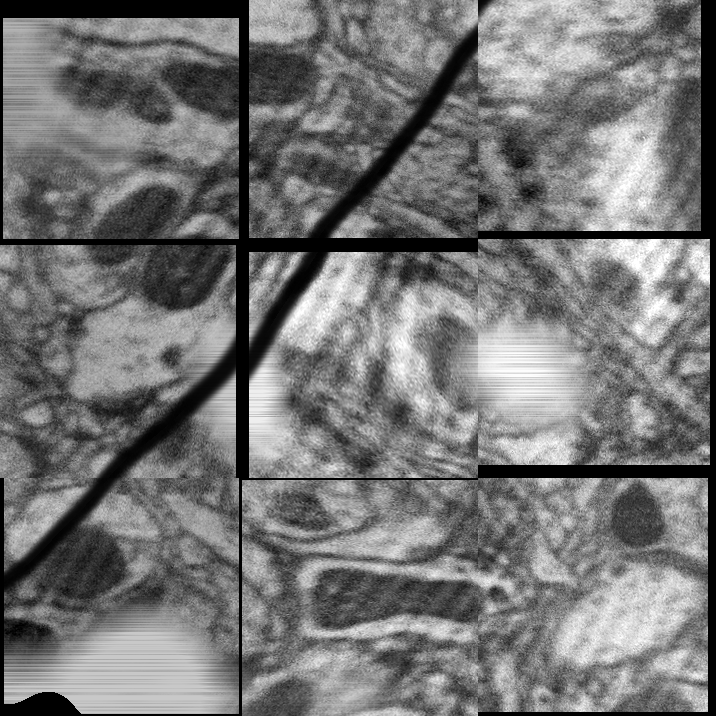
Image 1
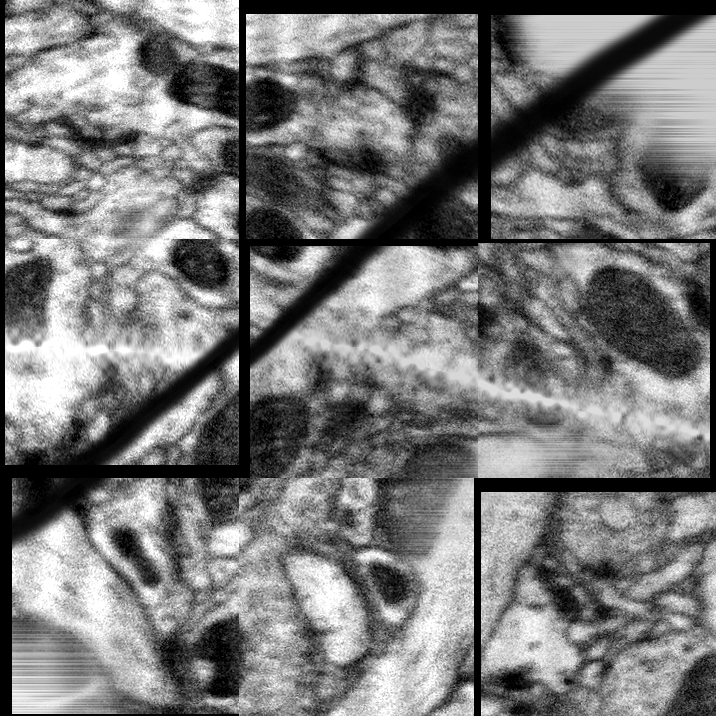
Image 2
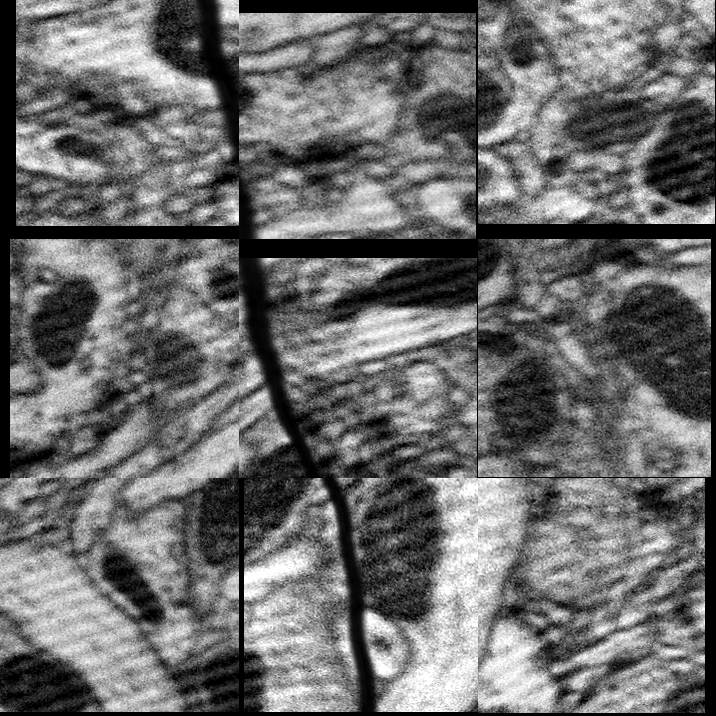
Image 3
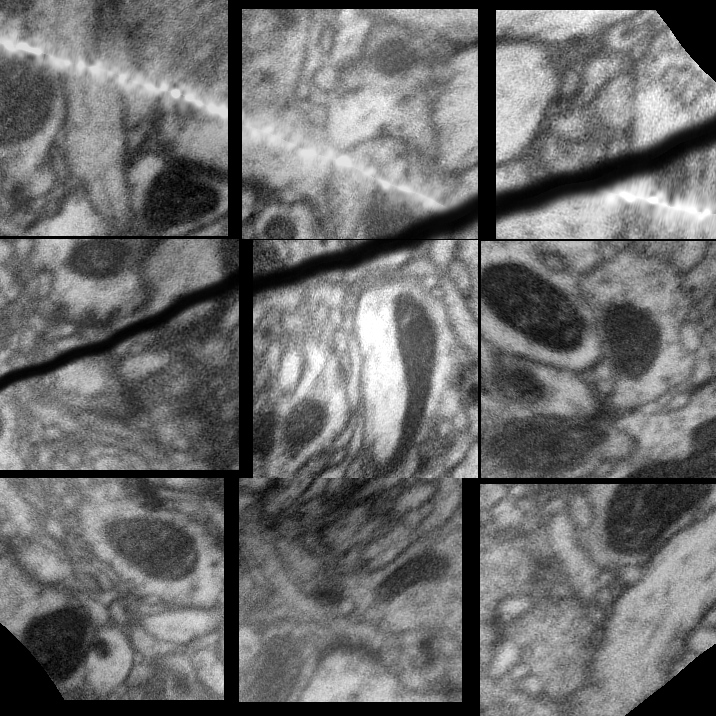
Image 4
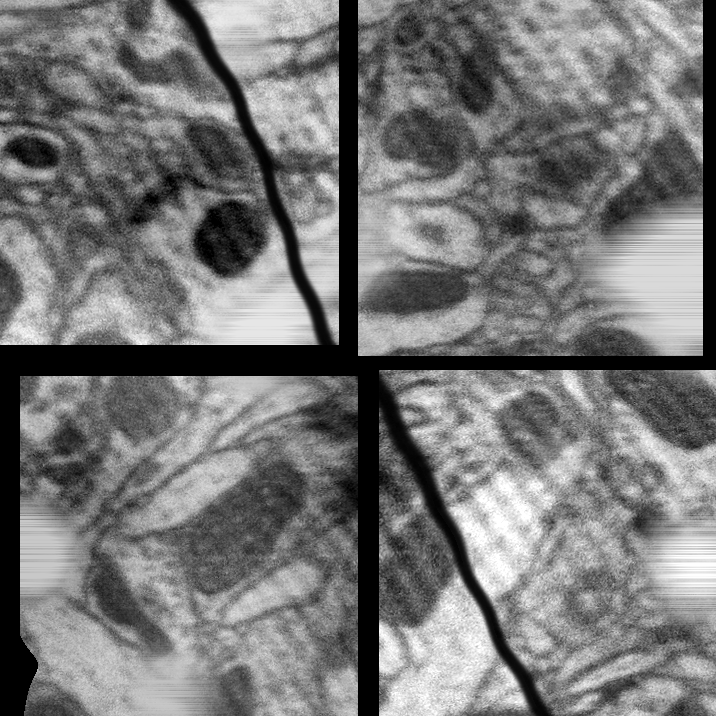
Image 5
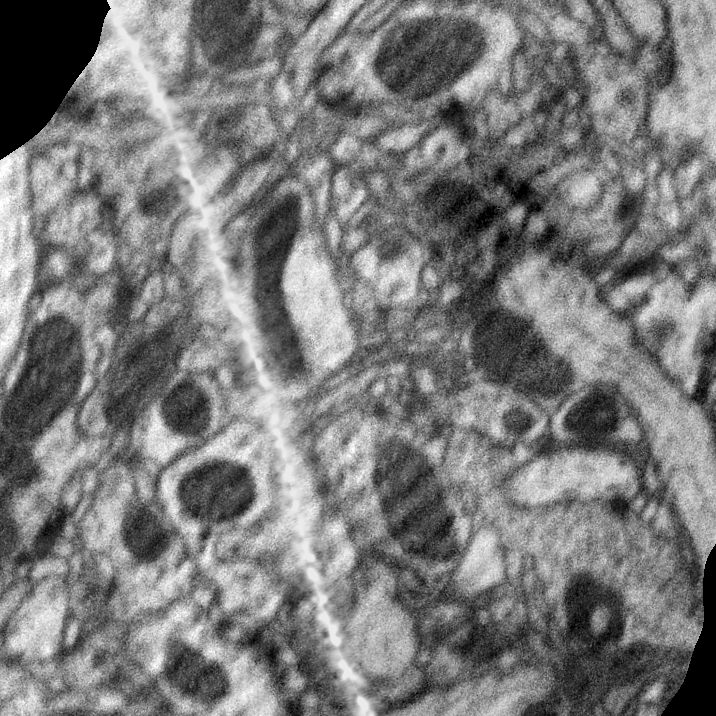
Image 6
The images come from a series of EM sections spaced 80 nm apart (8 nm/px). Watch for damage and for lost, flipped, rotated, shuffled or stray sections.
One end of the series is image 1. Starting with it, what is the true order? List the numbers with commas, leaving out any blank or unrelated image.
1, 4, 6, 2, 3, 5

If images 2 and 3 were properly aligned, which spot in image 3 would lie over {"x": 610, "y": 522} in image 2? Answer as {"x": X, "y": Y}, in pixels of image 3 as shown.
{"x": 577, "y": 551}

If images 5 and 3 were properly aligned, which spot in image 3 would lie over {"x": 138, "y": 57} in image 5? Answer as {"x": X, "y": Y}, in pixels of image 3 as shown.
{"x": 180, "y": 50}

